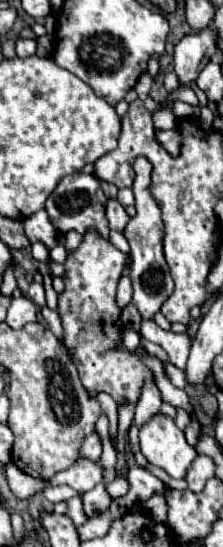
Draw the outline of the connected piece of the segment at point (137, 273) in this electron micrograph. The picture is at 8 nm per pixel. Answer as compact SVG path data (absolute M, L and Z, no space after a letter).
M138 156L134 160L134 184L132 190L135 197L136 216L130 218L130 222L124 228L124 236L130 244L130 254L132 254L132 286L134 286L134 296L132 304L138 308L142 318L154 318L154 314L160 310L164 304L164 298L172 294L174 282L168 274L168 264L164 262L164 252L162 252L162 238L164 238L164 224L160 218L160 208L156 200L152 198L150 186L152 186L152 164L148 158Z

